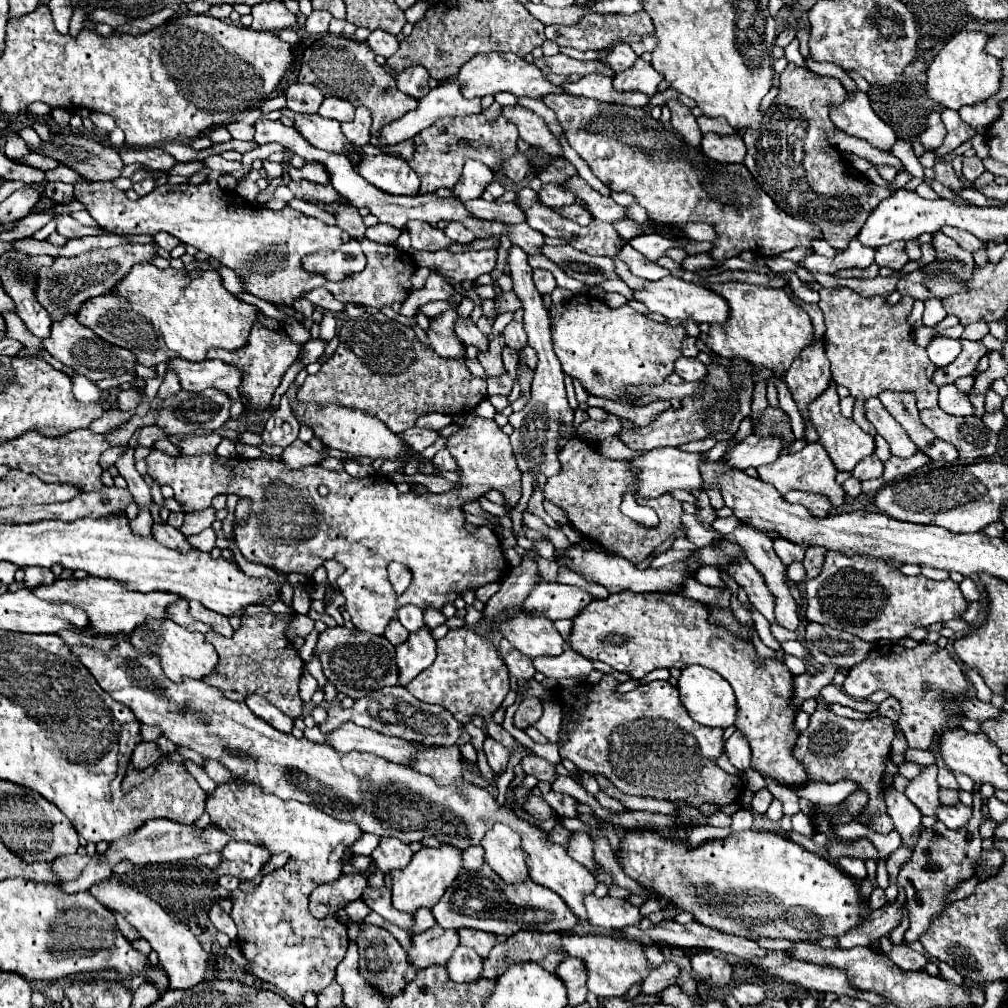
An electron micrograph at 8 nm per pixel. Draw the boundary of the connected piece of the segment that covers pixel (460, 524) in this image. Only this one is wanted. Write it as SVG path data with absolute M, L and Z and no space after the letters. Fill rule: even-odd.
M468 413L468 415L464 417L464 421L458 423L458 427L460 427L460 431L452 433L452 435L446 439L446 449L448 449L448 451L452 453L452 457L456 459L456 463L458 463L458 473L460 473L462 477L460 477L460 481L456 483L456 485L458 485L456 489L446 491L446 493L438 493L438 495L436 495L436 493L416 493L416 491L400 493L400 491L396 489L396 485L394 485L392 481L388 481L386 477L376 477L376 475L374 475L374 477L356 479L356 477L348 475L346 471L328 471L328 469L324 469L324 467L320 467L320 465L308 465L308 467L300 467L300 469L290 469L290 467L286 467L286 465L282 463L280 457L272 457L272 459L270 459L270 457L258 457L258 459L228 457L228 459L224 459L224 457L220 457L220 455L216 455L216 453L210 453L210 455L194 455L194 457L188 457L188 455L170 457L170 455L166 455L166 453L162 453L162 451L158 451L158 449L152 449L152 453L146 457L146 461L148 461L148 473L150 473L150 477L156 479L156 481L160 481L160 485L170 485L170 487L174 489L174 499L182 505L182 513L192 513L192 511L200 511L200 509L204 509L204 507L210 507L210 501L212 501L216 495L230 495L230 493L234 493L234 495L238 495L238 497L248 497L250 503L252 503L252 505L250 505L250 515L248 515L244 521L240 521L240 523L234 525L234 541L236 541L238 549L242 551L242 555L244 555L248 561L260 563L260 565L266 565L266 567L276 567L276 569L284 571L286 575L290 575L290 573L306 573L306 575L312 575L314 569L320 567L326 559L334 559L334 561L342 563L346 571L338 577L338 589L340 589L340 593L342 593L344 599L346 599L346 609L348 609L348 613L352 615L354 627L360 629L360 631L368 631L368 633L374 633L374 635L382 635L384 629L386 629L386 625L388 625L388 621L394 619L396 613L398 613L398 609L400 609L402 605L406 605L406 603L414 603L414 605L418 605L420 609L426 609L426 607L442 609L444 603L454 601L454 599L460 597L466 589L478 589L478 587L482 587L482 585L500 581L500 579L506 575L504 569L508 567L508 563L506 563L506 559L504 559L504 553L502 553L502 547L500 547L500 539L498 539L496 533L490 531L488 527L478 527L476 531L468 531L468 529L466 529L466 519L464 519L462 505L484 497L490 489L500 491L500 493L506 497L506 501L510 501L510 505L516 505L516 501L518 501L520 495L522 495L522 485L520 485L520 471L518 471L518 465L516 465L516 459L514 459L514 453L512 453L512 445L510 445L508 435L504 435L502 429L500 429L492 419L482 419L482 417L476 417L476 415L470 415L470 413ZM320 485L326 485L326 487L330 489L326 497L318 495L318 487L320 487ZM392 561L402 563L402 565L408 567L410 573L412 573L412 583L410 583L410 587L408 587L402 595L396 595L396 591L394 591L394 587L392 587L392 583L388 581L388 575L386 575L386 567L388 567Z

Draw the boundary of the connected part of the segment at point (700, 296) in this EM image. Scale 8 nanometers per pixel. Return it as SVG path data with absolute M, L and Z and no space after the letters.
M668 275L660 281L646 283L642 289L632 289L632 299L638 303L644 303L648 307L648 311L662 313L667 319L684 321L691 318L698 324L712 324L723 323L729 315L728 304L720 295L716 295L714 291L710 291L706 287L698 287L694 283L686 283L682 279L676 279L672 275Z

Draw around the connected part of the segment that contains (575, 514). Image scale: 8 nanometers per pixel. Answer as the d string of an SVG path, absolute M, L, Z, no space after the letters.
M578 437L570 439L564 445L564 449L558 453L558 459L562 459L562 471L546 481L544 497L560 509L564 509L568 521L580 533L584 533L586 539L600 543L610 553L616 553L632 563L642 563L660 543L664 543L674 531L680 529L680 515L684 513L682 503L670 495L660 495L656 499L636 499L640 505L652 507L658 513L660 523L656 529L632 523L632 519L620 511L624 491L630 489L630 485L634 485L626 461L604 459L598 447L590 447L586 441Z

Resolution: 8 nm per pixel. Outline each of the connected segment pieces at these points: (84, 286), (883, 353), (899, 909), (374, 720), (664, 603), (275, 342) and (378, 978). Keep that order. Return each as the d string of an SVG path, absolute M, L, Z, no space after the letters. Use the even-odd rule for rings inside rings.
M122 245L114 249L92 249L76 257L54 257L50 267L42 267L36 273L36 299L52 321L62 321L64 315L76 315L86 299L112 291L134 263L150 261L154 255L156 249L152 245Z
M836 287L836 289L820 289L820 309L826 317L826 357L830 359L832 365L832 379L838 385L848 387L850 395L854 399L870 399L878 397L880 391L890 389L890 391L910 391L916 395L916 405L918 409L932 409L938 405L938 387L932 383L934 363L926 355L926 351L916 345L914 341L914 329L908 323L908 315L912 311L914 299L912 297L902 297L896 305L890 305L886 297L862 297L854 289L848 287Z
M898 900L885 903L882 908L870 911L870 919L858 927L858 931L850 931L850 935L842 935L842 939L836 939L836 947L850 949L854 945L868 945L874 939L880 939L882 935L890 933L900 923L906 905L900 905Z
M398 685L382 687L382 691L374 691L374 695L366 695L362 699L354 701L354 705L350 709L342 707L340 703L330 705L326 721L318 727L322 729L322 733L330 733L348 721L368 727L368 729L374 729L382 735L404 737L408 741L416 741L416 743L424 743L424 745L438 745L438 747L456 745L456 741L460 737L460 727L462 727L454 719L454 715L450 711L446 711L442 705L422 703L422 701L414 699L414 695L410 695L404 687L398 687Z
M622 591L618 595L610 595L608 599L600 601L594 599L586 609L582 609L580 615L574 617L574 629L570 633L570 647L578 651L580 655L588 659L598 659L608 663L612 669L620 673L628 673L632 679L642 679L646 673L666 667L666 669L686 669L688 665L702 665L708 669L714 669L720 673L734 689L738 699L738 719L736 729L746 733L748 743L752 747L752 769L758 771L764 777L770 777L778 781L784 787L800 787L808 783L808 773L802 767L802 763L794 757L794 743L798 739L798 731L794 729L794 719L798 713L798 707L792 705L794 695L794 675L788 671L784 661L778 659L766 659L762 661L756 653L756 647L752 643L746 643L744 639L734 639L726 627L716 627L710 623L708 607L700 601L682 597L682 595L668 595L668 593L632 593ZM610 635L622 635L626 637L624 645L608 645L604 639Z
M254 323L254 327L250 329L250 339L248 339L246 347L240 347L238 351L222 351L220 347L214 347L208 351L207 359L222 359L222 361L246 371L242 385L240 385L240 393L242 393L242 399L248 399L250 405L256 407L254 413L258 415L270 407L276 387L280 385L288 367L298 359L298 353L300 353L300 345L294 343L284 329L270 331L268 327L258 327L258 323Z
M362 923L362 931L356 937L356 945L360 949L360 973L362 973L362 977L368 979L386 997L396 995L398 991L402 991L402 987L406 987L406 983L410 983L414 979L416 969L406 961L406 951L386 929Z

